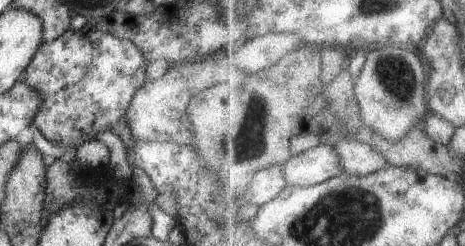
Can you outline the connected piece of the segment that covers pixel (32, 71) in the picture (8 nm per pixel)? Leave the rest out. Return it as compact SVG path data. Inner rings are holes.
M68 29L53 41L44 41L24 72L29 87L36 89L43 98L32 123L53 144L68 144L77 149L86 141L96 140L102 131L115 130L137 90L150 79L146 75L147 63L142 51L132 41L97 29L88 32Z

